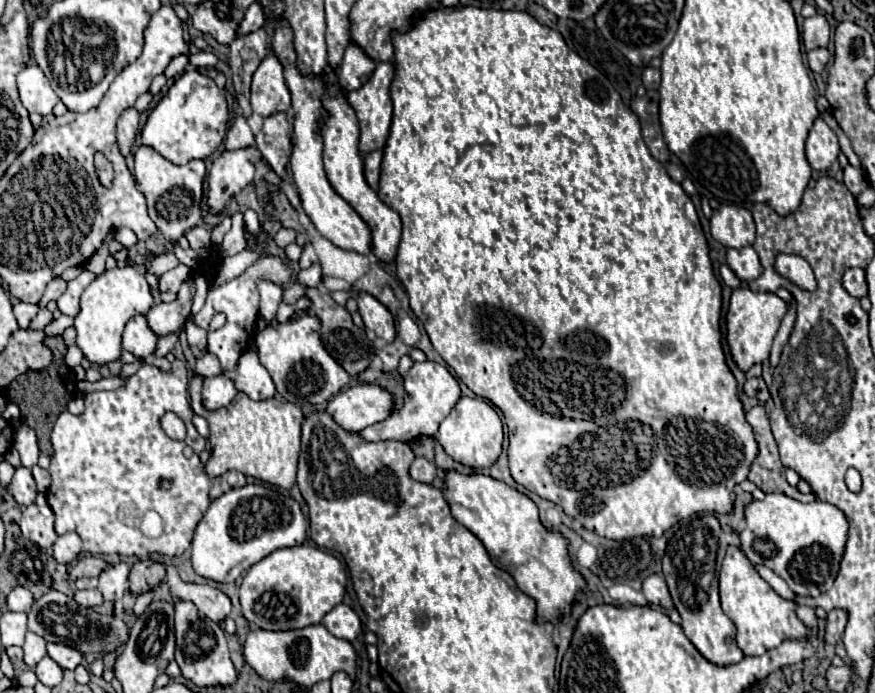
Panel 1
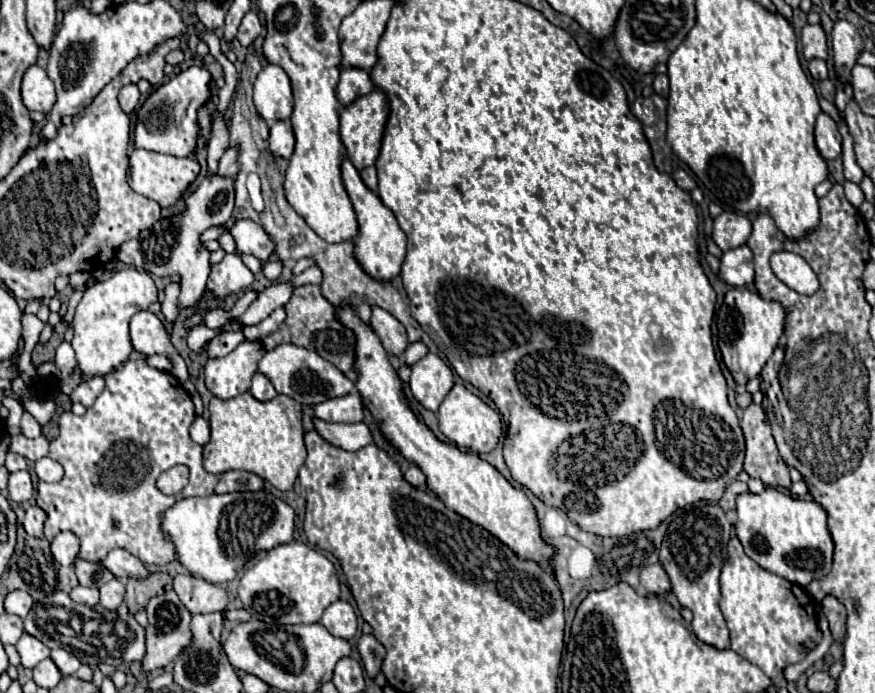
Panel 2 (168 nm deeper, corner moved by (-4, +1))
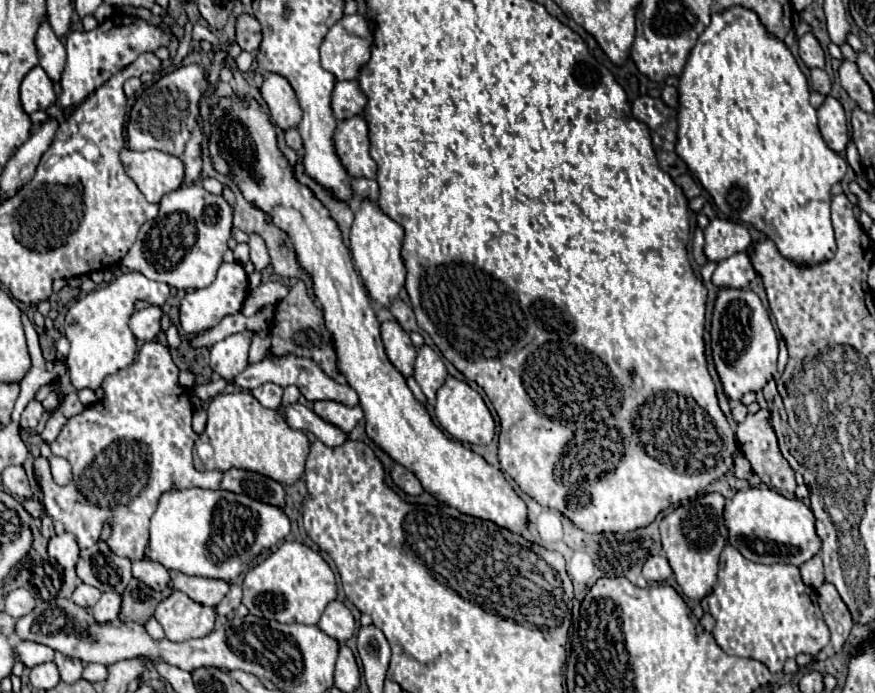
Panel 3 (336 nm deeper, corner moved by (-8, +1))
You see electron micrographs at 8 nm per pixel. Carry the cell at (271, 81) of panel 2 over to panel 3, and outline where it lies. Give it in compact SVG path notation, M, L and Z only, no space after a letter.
M265 73L265 81L261 85L261 95L269 107L269 113L275 125L283 131L295 129L301 121L301 107L297 103L295 91L289 81L277 73Z

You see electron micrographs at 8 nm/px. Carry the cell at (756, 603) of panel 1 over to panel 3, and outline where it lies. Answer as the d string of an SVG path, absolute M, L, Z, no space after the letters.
M725 545L721 553L717 583L713 591L701 599L701 607L715 617L717 625L713 629L713 637L725 653L739 655L739 657L753 657L765 663L771 673L781 671L785 659L795 657L799 653L817 655L829 643L829 629L817 605L817 593L813 587L807 587L801 581L799 567L795 565L759 565L759 563L747 561L731 545Z

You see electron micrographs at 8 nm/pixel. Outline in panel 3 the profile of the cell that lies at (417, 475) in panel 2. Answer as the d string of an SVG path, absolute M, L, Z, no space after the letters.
M393 463L393 467L391 467L391 479L407 495L421 495L423 493L423 487L421 487L419 479L411 471L407 471L405 467L401 467L397 463Z

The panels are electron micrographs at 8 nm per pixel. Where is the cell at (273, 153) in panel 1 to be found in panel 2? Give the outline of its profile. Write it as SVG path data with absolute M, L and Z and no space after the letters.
M275 121L269 127L269 149L275 157L289 159L293 153L295 137L291 129L291 121Z

